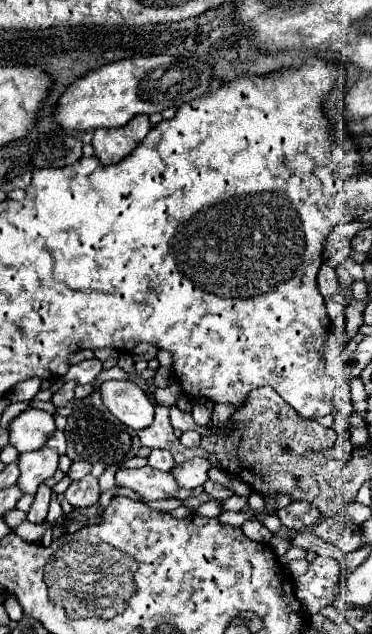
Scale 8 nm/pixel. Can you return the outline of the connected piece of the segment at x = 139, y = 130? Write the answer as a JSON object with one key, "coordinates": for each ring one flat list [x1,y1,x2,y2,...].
{"coordinates":[[136,115,130,123,118,129,96,129,92,139,94,153,104,165,118,163,128,157,138,143,142,143,150,129,148,115]]}

